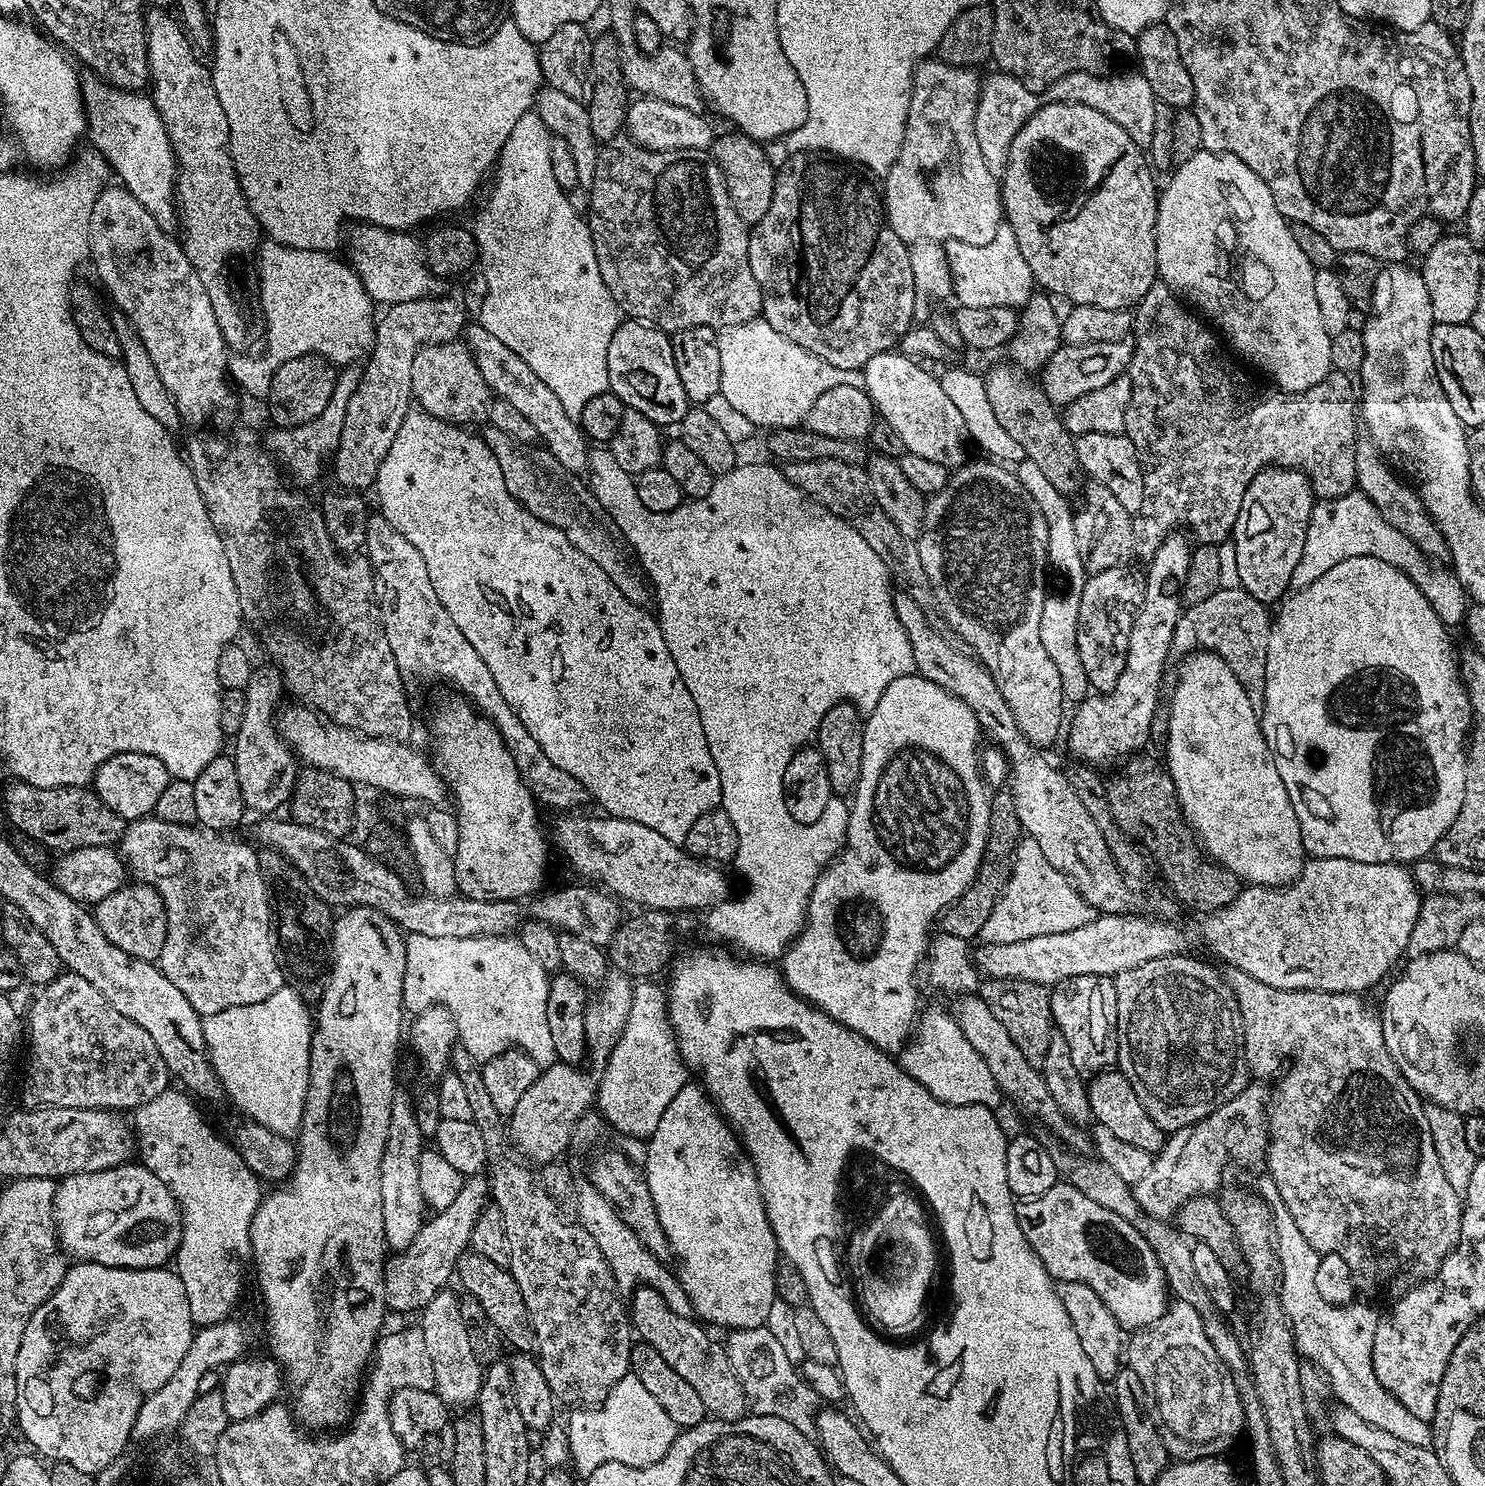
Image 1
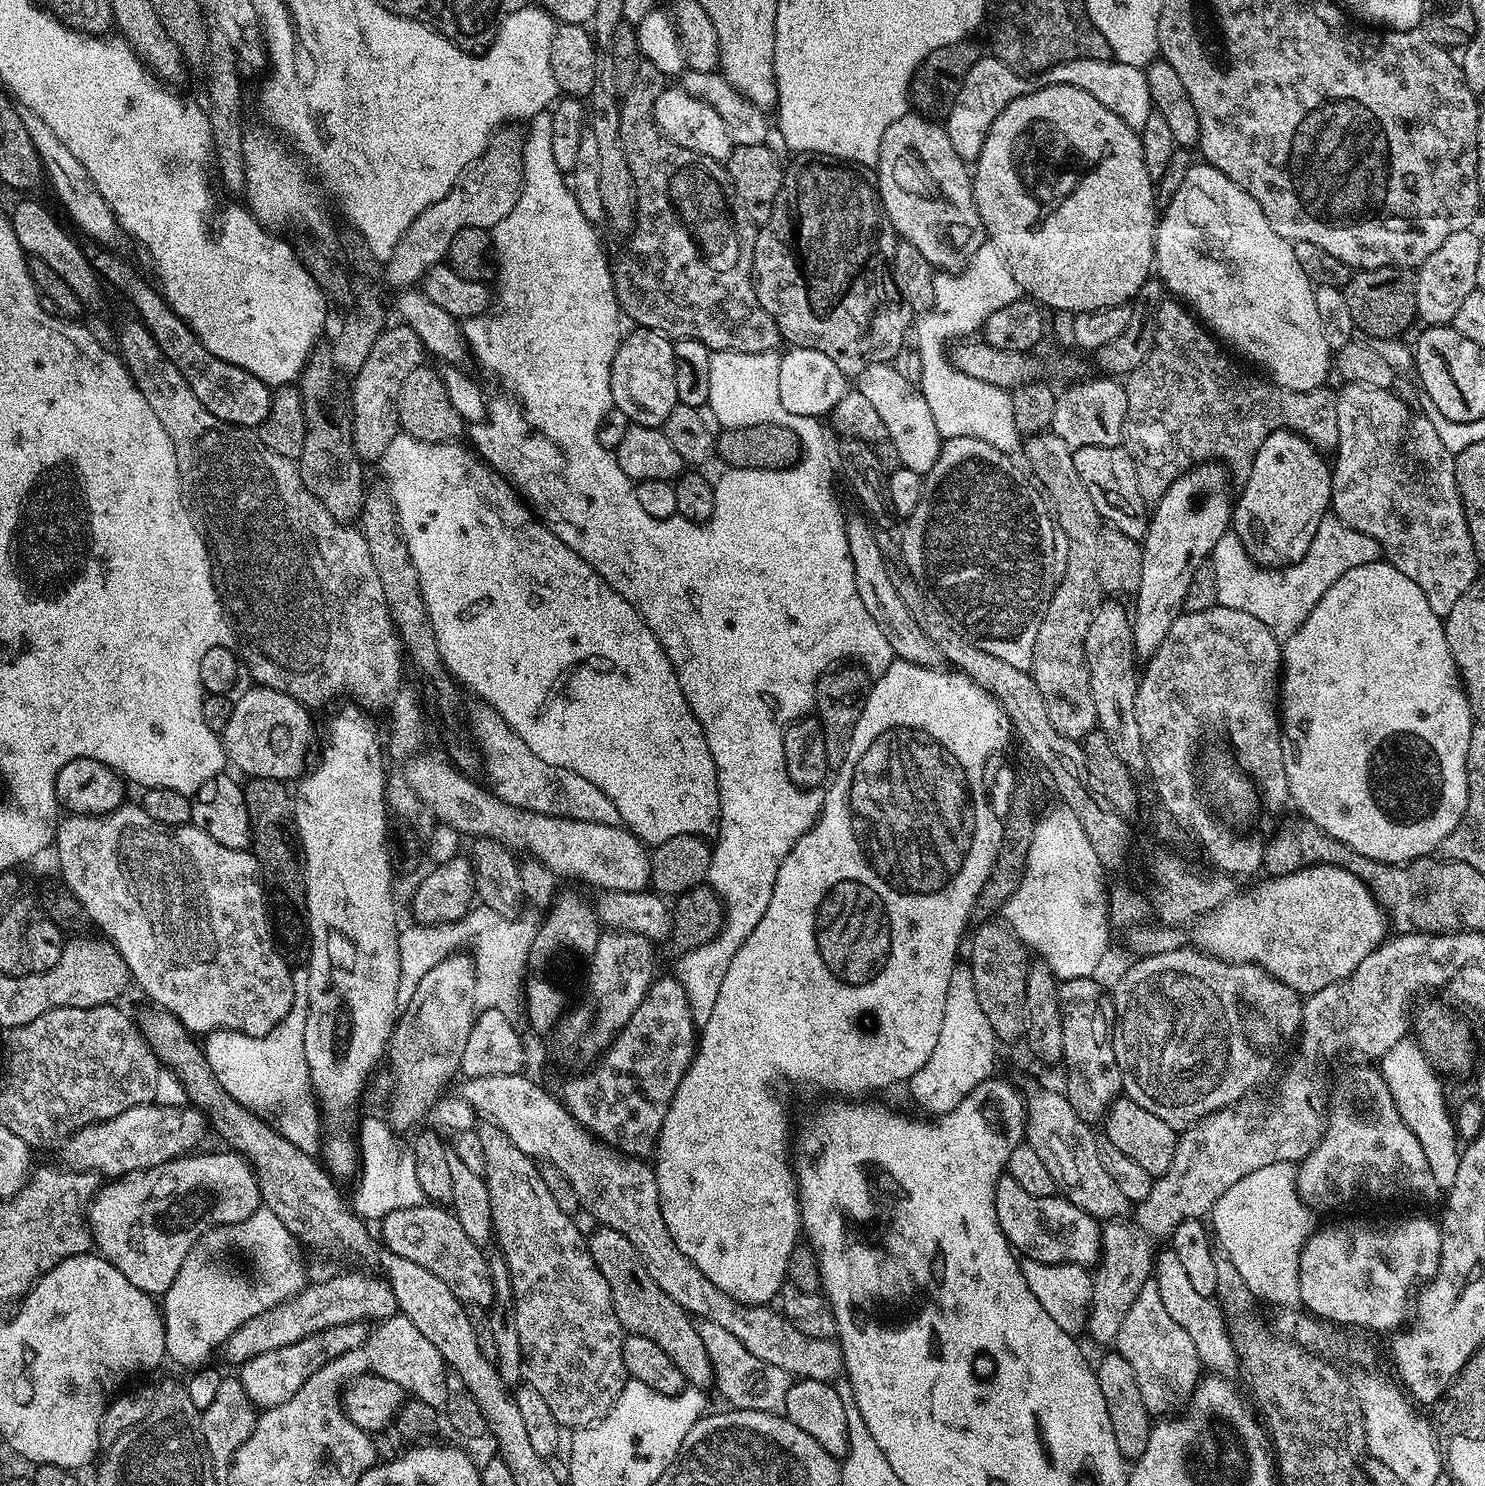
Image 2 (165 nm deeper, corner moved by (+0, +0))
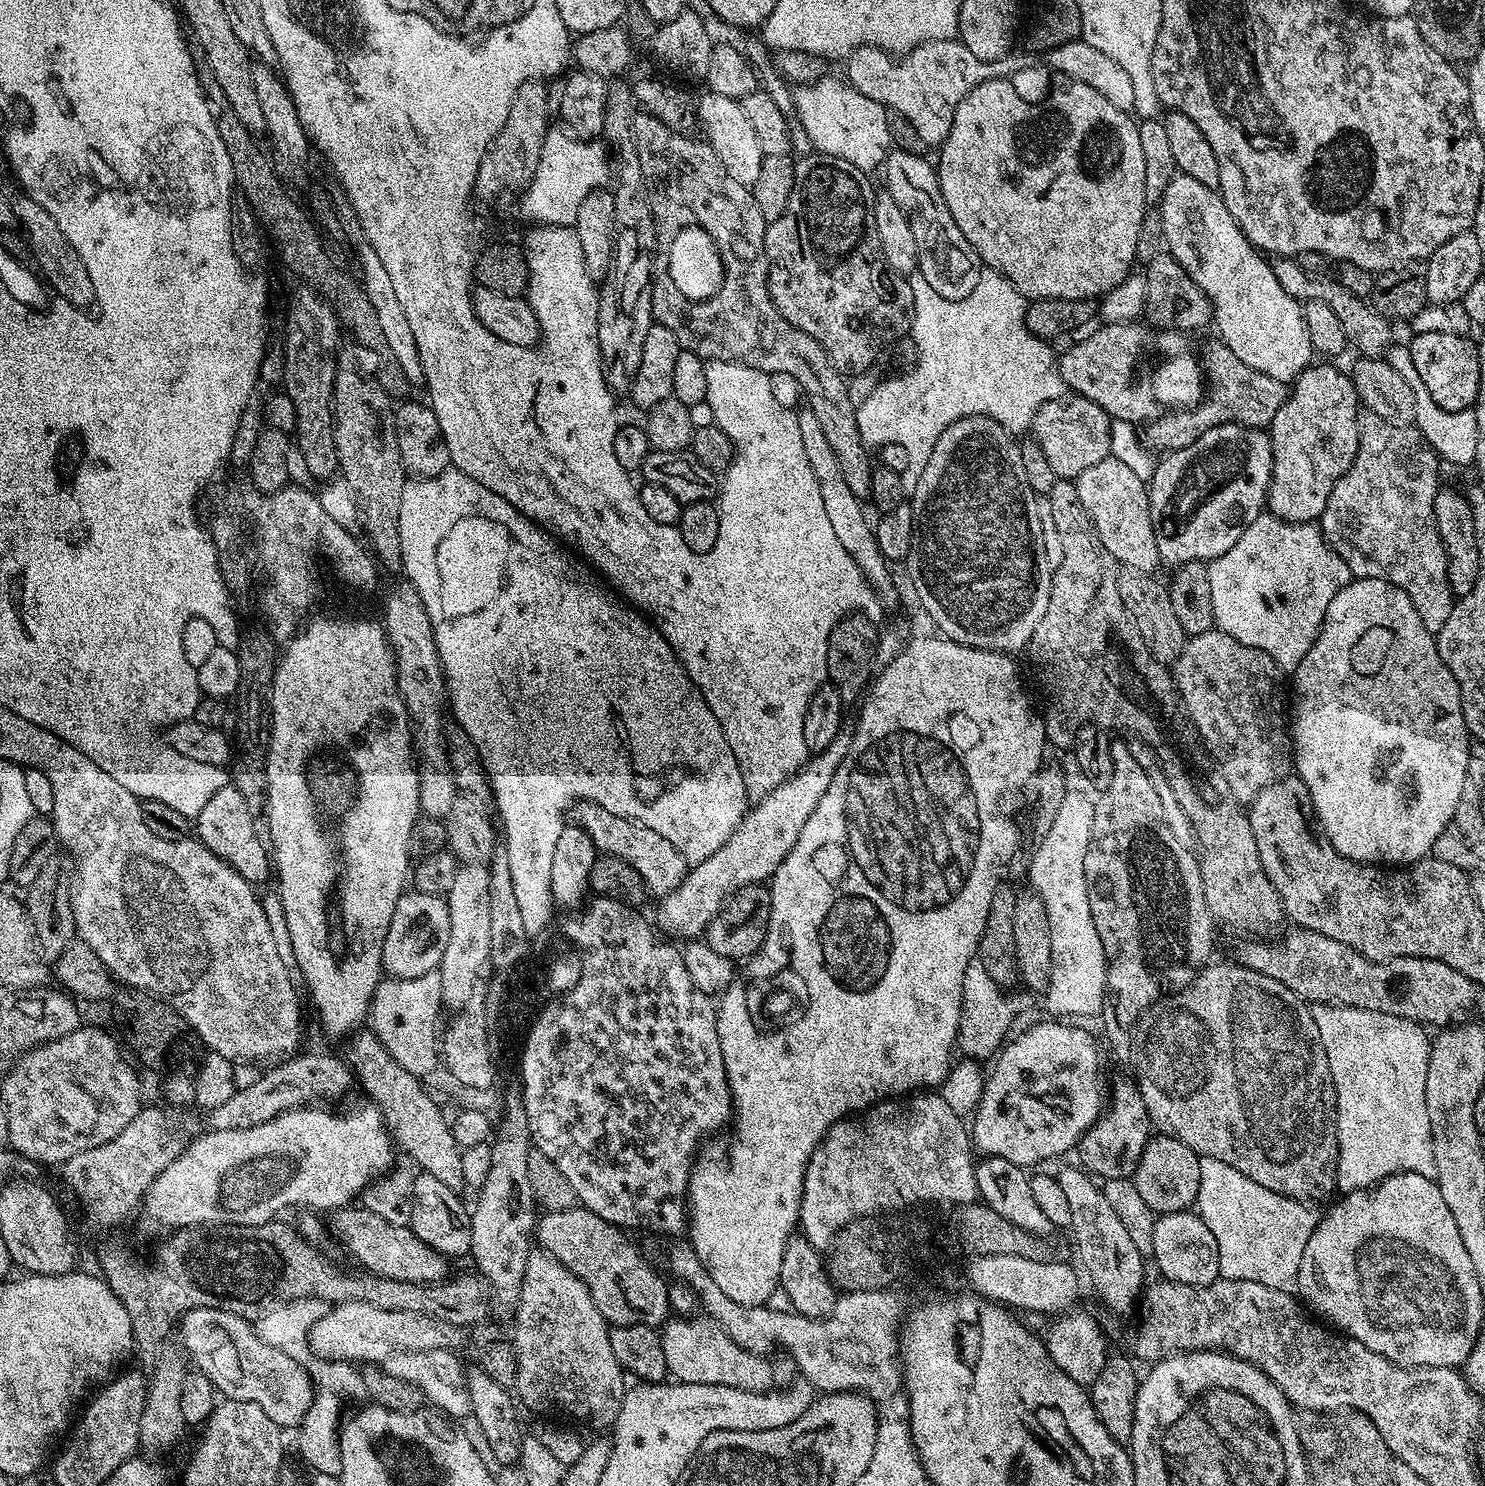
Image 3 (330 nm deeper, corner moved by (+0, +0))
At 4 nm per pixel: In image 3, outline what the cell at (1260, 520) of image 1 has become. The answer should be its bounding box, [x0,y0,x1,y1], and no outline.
[1266,362,1362,524]

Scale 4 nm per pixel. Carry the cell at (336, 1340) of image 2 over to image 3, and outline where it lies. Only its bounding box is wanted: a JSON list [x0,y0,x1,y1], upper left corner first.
[308,1300,465,1362]

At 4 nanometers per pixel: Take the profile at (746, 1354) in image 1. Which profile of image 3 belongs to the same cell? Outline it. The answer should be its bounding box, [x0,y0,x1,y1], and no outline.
[660,1318,773,1394]

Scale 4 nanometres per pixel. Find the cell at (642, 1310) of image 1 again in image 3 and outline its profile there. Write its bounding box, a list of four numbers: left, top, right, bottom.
[534,1206,669,1329]

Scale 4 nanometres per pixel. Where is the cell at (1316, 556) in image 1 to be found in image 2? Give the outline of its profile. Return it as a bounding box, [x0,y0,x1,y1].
[1210,514,1382,638]

